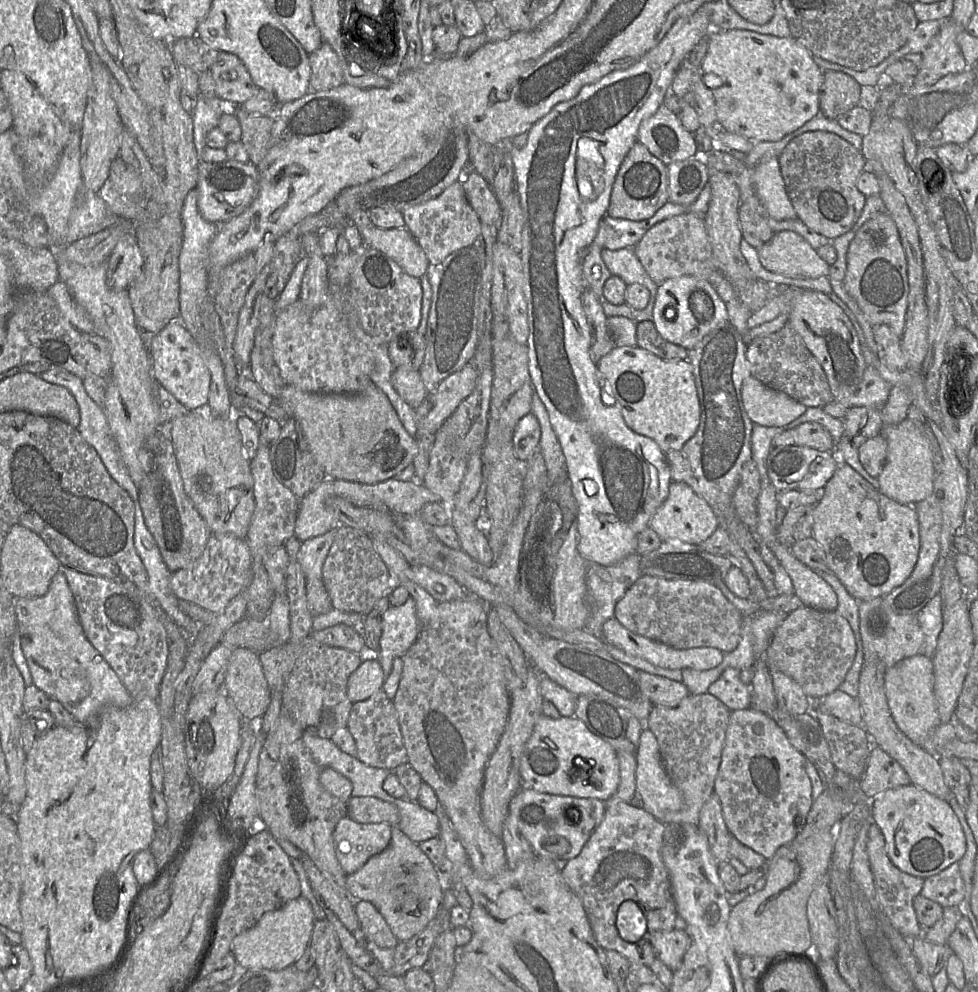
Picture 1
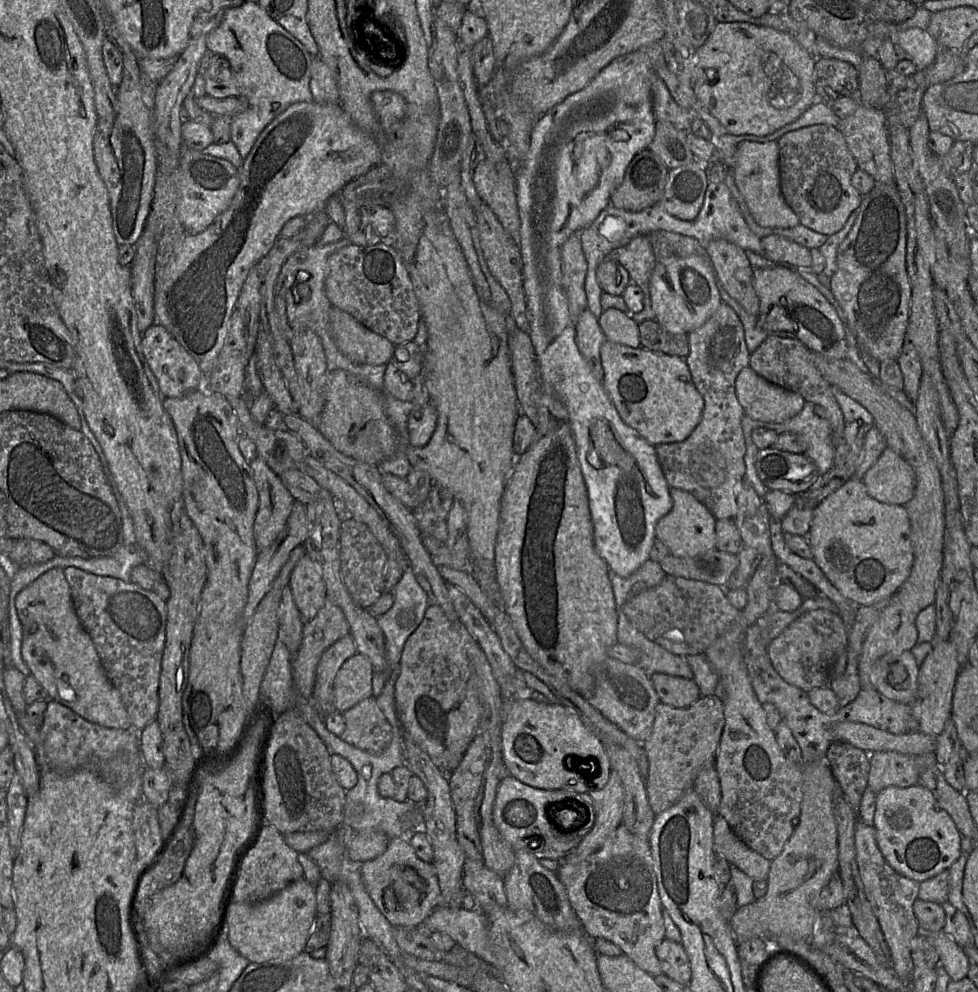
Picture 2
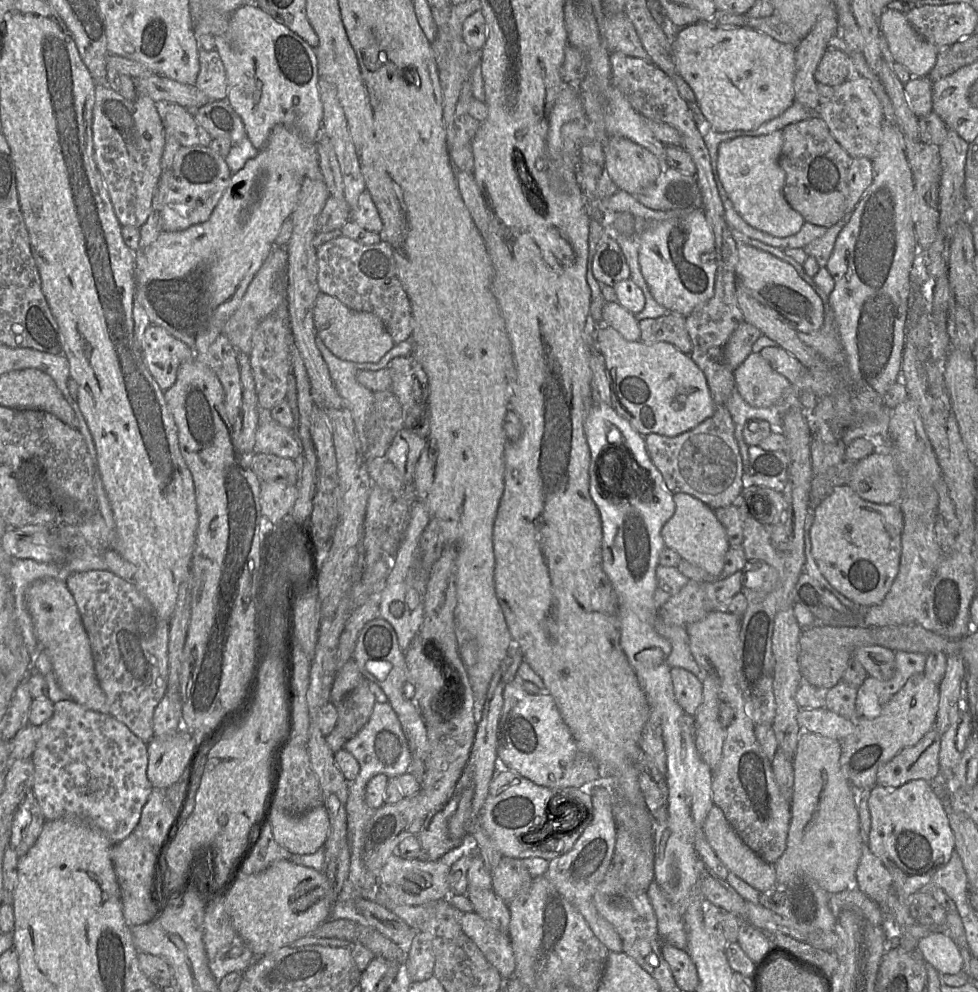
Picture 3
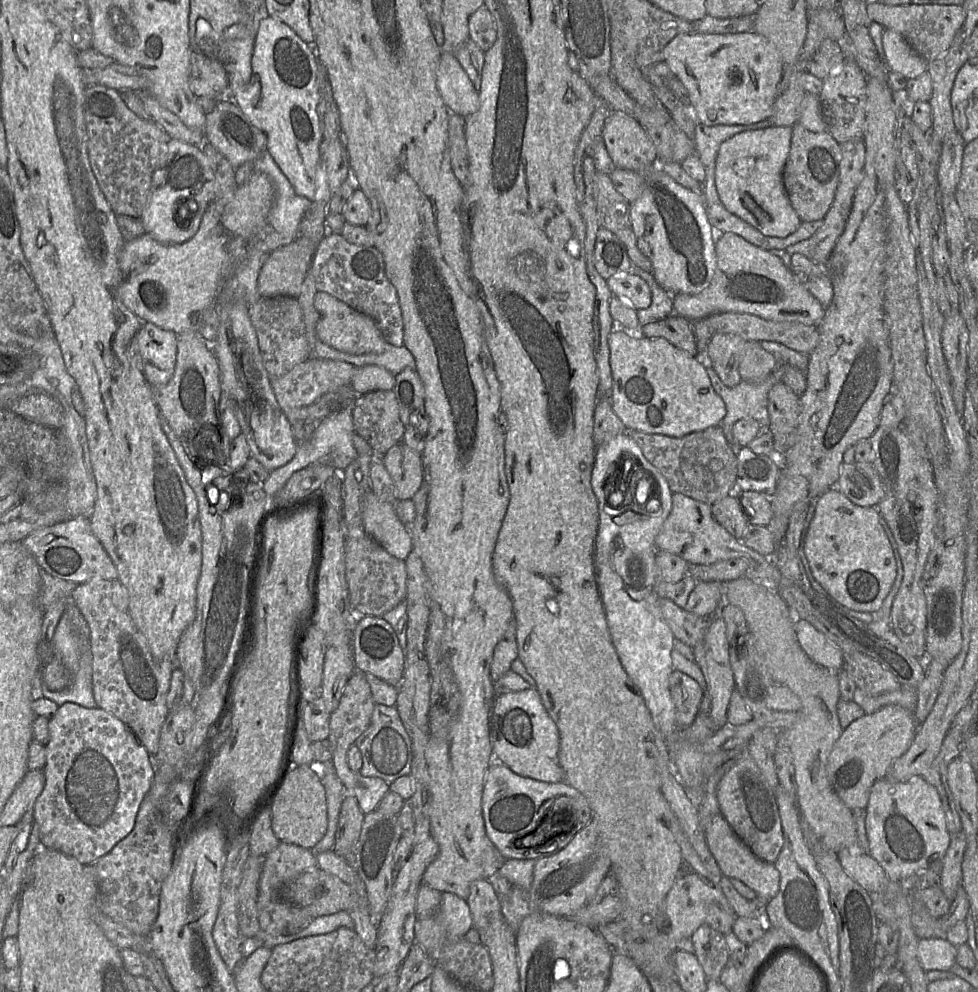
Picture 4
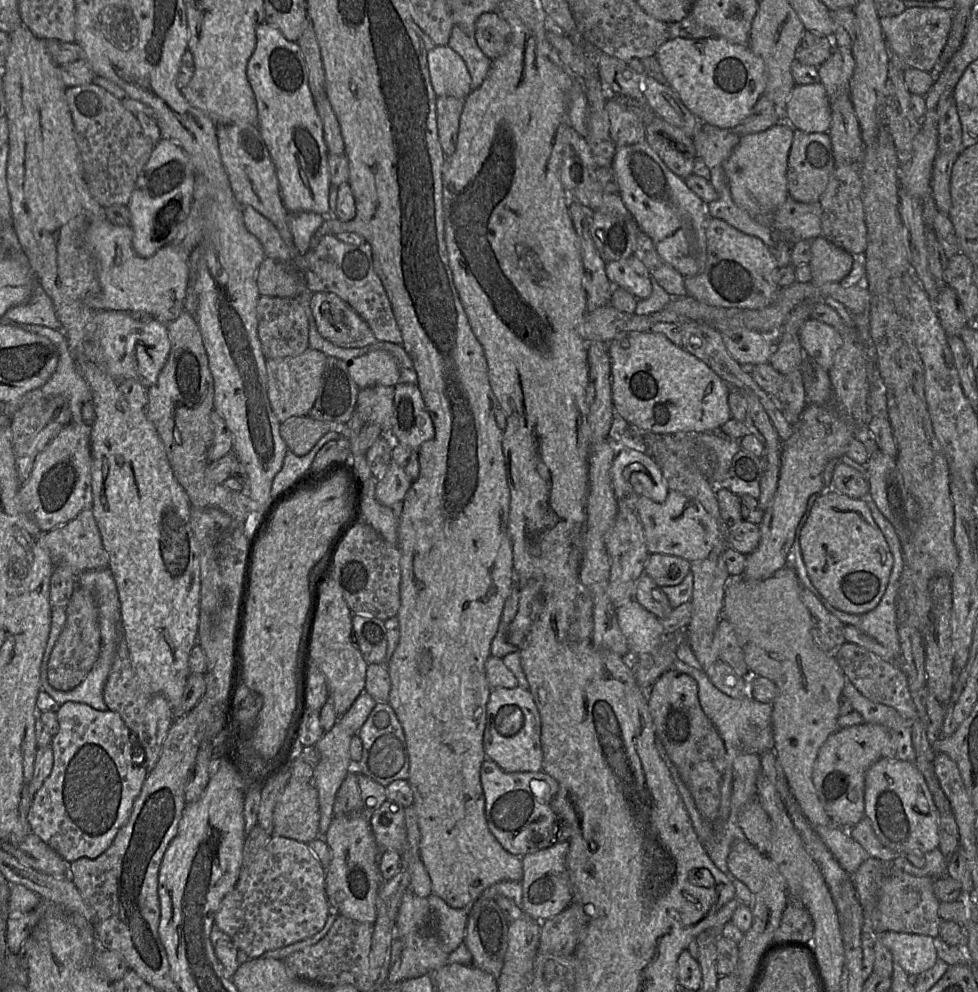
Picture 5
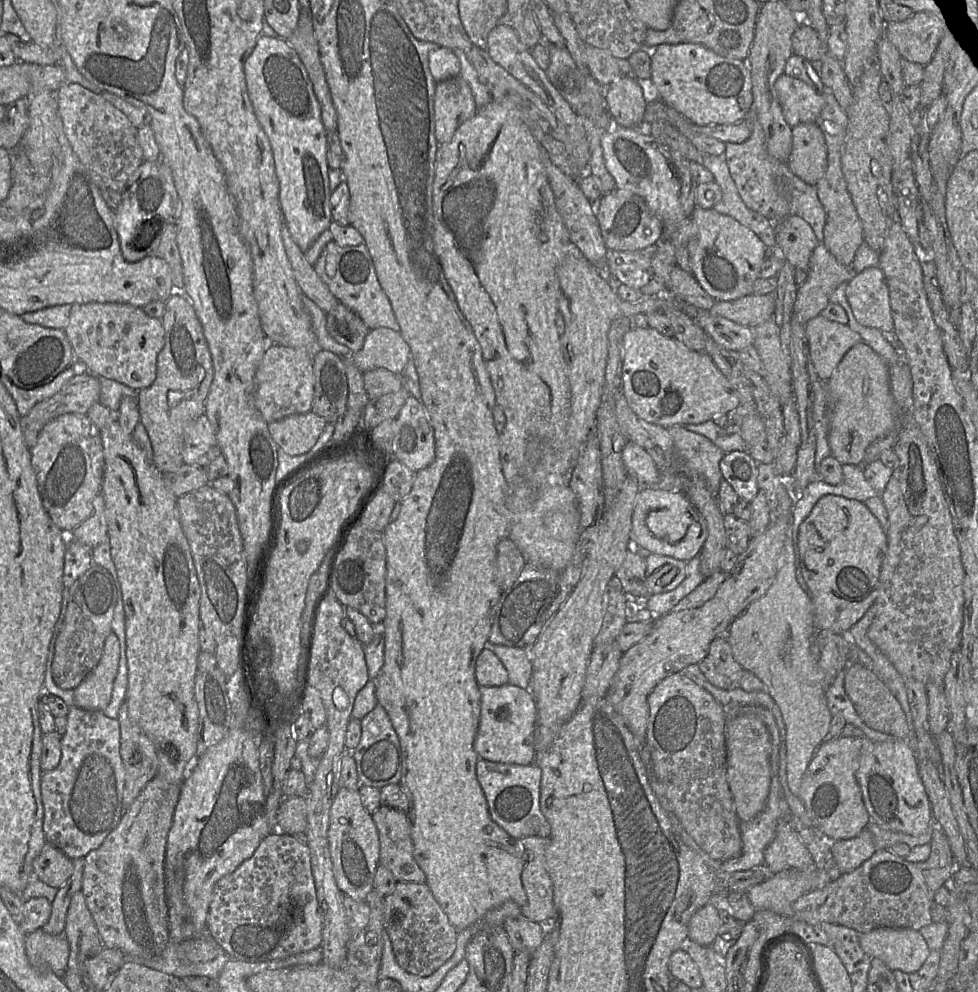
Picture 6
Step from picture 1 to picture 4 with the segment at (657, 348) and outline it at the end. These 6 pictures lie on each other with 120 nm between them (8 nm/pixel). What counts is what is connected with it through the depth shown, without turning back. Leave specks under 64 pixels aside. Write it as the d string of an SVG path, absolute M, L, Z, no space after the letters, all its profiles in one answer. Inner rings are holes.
M678 314L647 323L641 326L643 336L648 338L665 338L678 348L692 356L698 356L698 348L692 322Z

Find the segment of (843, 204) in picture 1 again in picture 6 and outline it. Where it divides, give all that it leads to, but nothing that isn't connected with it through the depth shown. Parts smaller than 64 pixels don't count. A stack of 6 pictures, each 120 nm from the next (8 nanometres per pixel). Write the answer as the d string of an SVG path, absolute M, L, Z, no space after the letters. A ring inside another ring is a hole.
M816 123L792 127L792 149L787 161L790 171L803 182L816 186L827 169L827 146Z

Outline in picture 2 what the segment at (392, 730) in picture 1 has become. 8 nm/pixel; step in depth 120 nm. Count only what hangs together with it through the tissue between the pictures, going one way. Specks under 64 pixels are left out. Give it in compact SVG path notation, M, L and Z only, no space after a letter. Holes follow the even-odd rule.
M372 696L343 713L345 730L339 737L361 750L380 753L392 739L392 728Z

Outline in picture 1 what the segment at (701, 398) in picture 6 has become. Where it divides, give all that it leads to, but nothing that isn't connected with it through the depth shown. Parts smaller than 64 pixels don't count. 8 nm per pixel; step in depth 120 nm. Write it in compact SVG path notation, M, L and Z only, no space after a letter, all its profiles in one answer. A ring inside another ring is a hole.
M615 346L599 361L598 370L627 426L655 440L665 453L681 448L697 432L701 409L689 359L668 360L639 346Z

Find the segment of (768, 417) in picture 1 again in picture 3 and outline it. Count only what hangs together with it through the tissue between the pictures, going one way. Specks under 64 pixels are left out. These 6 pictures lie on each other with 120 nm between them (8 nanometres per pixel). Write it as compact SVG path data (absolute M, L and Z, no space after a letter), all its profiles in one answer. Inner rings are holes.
M751 352L735 369L735 380L741 396L754 407L775 405L792 388L792 383L775 371L760 352Z

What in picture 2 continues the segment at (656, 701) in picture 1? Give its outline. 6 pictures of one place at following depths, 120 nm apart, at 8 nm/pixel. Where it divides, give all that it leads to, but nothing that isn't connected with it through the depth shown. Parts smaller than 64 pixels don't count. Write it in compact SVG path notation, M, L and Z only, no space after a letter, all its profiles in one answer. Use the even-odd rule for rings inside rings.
M651 673L650 680L659 700L675 708L685 708L700 697L700 689L693 679L662 673Z

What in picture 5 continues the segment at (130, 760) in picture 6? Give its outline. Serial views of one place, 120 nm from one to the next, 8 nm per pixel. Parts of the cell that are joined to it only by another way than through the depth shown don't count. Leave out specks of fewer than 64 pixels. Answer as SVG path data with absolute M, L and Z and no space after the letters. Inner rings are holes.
M124 638L118 642L111 670L104 685L103 699L108 709L117 713L128 729L136 735L142 747L139 748L135 744L134 762L137 764L144 763L150 772L159 759L168 730L174 721L173 709L163 695L151 693L144 689L134 670ZM143 755L145 755L144 762Z

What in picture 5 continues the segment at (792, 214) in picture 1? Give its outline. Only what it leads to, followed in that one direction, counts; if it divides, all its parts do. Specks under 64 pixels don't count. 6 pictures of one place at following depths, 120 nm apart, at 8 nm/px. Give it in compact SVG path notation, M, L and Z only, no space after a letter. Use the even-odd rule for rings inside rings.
M788 121L765 131L740 136L738 144L723 163L731 197L736 205L755 218L771 214L788 198L787 166L794 128Z

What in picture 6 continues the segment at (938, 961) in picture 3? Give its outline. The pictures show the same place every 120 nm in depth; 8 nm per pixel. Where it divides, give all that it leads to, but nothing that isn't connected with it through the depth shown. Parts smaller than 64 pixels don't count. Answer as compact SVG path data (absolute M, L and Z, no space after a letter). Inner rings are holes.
M879 927L860 933L861 948L872 958L879 958L892 971L902 971L907 974L917 972L930 954L930 948L924 937L916 930L909 928Z

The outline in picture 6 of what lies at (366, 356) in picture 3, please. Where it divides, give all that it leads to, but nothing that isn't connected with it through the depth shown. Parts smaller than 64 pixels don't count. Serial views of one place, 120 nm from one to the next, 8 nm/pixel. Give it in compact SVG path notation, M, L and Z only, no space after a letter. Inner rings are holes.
M341 302L327 313L326 327L335 341L347 346L353 353L362 349L370 331L364 321Z

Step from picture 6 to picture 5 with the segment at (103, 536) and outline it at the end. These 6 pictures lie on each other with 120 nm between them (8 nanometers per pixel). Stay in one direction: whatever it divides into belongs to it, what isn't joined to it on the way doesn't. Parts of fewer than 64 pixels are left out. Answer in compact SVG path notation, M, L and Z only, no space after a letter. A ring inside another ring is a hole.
M91 508L83 510L68 523L46 532L44 542L54 568L67 566L80 574L109 567L109 558Z

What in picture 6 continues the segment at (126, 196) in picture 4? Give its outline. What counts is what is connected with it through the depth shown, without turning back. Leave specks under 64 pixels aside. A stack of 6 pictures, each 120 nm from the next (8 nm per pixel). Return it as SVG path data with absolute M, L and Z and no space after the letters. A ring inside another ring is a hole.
M66 83L58 90L58 111L67 139L93 181L99 188L109 187L122 192L129 177L144 161L138 142L138 128L134 127L126 115L105 100L101 94L94 93L77 83Z

